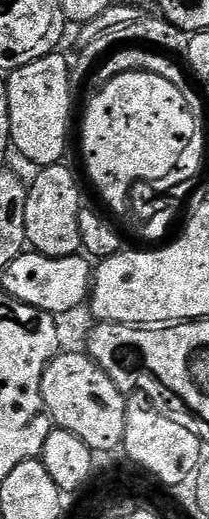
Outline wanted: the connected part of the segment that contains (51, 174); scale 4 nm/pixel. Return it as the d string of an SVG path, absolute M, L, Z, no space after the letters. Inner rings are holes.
M66 164L44 166L28 186L28 212L26 221L26 241L37 253L49 258L72 258L82 250L80 236L80 212L84 208L82 190L78 178Z

